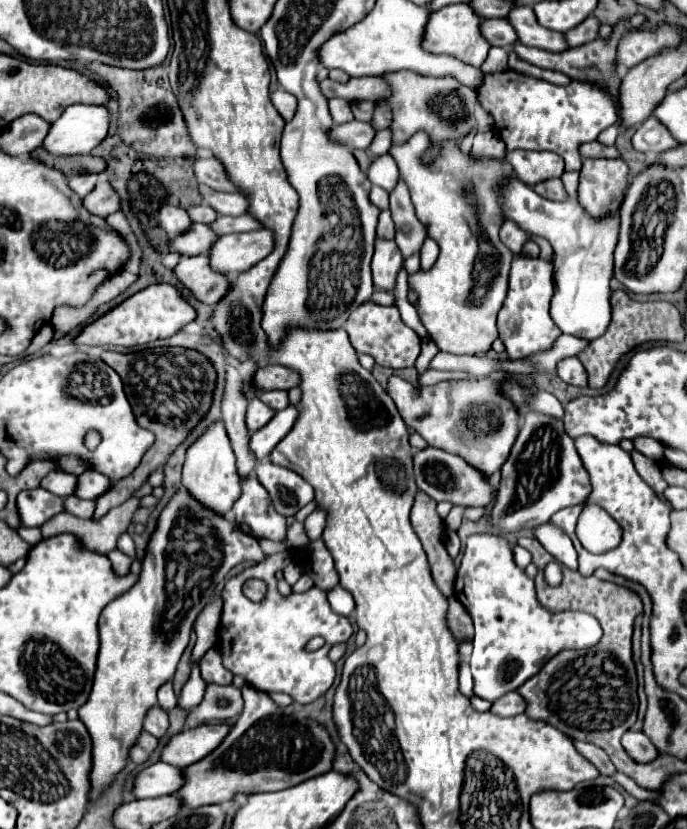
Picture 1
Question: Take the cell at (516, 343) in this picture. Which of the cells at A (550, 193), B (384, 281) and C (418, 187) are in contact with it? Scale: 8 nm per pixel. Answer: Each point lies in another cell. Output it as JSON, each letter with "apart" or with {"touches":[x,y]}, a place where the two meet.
{"A":"apart","B":"apart","C":{"touches":[504,298]}}

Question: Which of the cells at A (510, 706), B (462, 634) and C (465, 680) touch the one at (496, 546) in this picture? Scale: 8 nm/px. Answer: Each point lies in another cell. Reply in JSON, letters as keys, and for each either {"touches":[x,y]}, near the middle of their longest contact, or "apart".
{"A":{"touches":[503,694]},"B":{"touches":[467,612]},"C":{"touches":[471,676]}}

